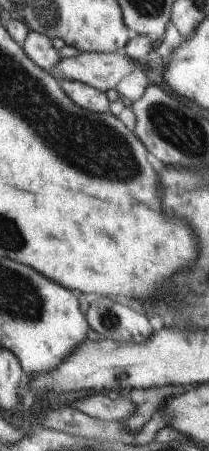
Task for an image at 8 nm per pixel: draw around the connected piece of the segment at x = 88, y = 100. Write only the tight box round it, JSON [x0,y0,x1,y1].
[60,81,110,113]

